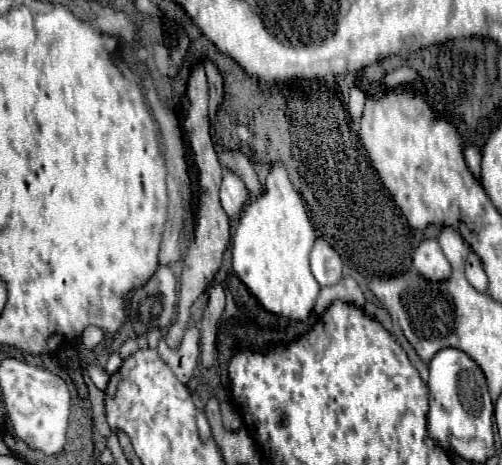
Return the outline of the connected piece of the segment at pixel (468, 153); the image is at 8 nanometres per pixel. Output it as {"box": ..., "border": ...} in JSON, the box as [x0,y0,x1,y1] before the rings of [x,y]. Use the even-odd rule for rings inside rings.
{"box":[465,146,481,180],"border":[[[467,146],[467,150],[465,150],[465,162],[467,162],[471,174],[477,180],[481,180],[481,154],[479,154],[479,150],[475,146]]]}

